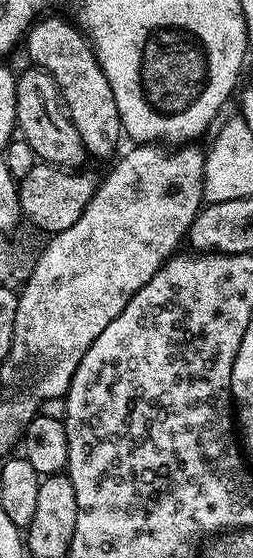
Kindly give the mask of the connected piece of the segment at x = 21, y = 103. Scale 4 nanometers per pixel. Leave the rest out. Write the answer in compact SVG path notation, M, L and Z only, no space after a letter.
M27 67L27 72L19 71L16 82L16 129L17 135L28 142L28 146L34 151L35 157L39 161L47 164L54 164L57 168L68 168L78 170L82 164L88 160L88 153L80 134L76 134L76 126L72 126L72 118L66 113L66 107L62 101L60 90L51 76L43 68Z

